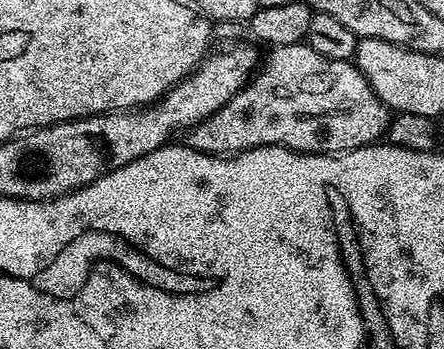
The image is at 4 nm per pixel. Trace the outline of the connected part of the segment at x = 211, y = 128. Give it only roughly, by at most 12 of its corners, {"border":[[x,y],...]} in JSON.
{"border":[[273,47],[187,133],[213,156],[349,152],[390,109],[352,60]]}

